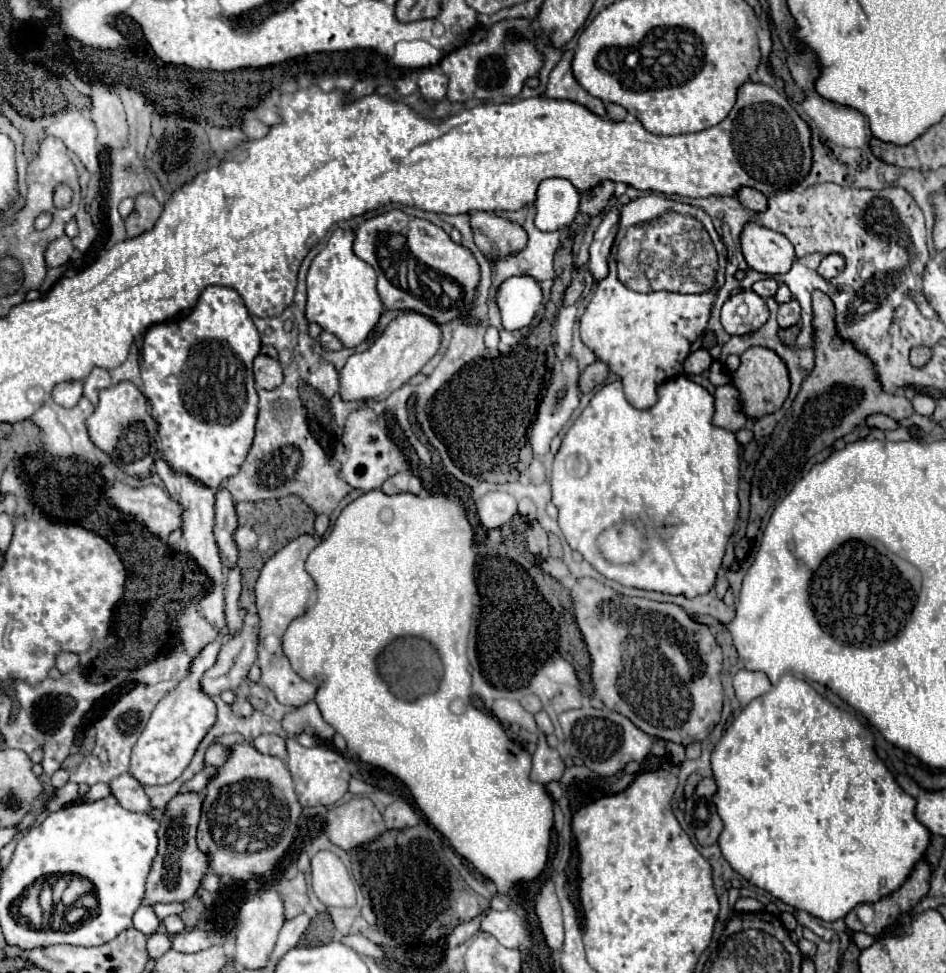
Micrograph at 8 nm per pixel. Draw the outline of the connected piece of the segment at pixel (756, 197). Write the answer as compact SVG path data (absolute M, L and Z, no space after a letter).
M745 187L745 189L739 189L737 193L737 199L741 201L741 205L753 213L763 213L767 211L767 197L757 191L757 189L751 189L751 187Z

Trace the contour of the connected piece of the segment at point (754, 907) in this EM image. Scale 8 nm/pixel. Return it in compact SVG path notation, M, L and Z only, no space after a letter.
M741 897L735 903L735 911L737 913L753 913L753 911L761 911L763 903L759 903L757 899L749 899L749 897Z

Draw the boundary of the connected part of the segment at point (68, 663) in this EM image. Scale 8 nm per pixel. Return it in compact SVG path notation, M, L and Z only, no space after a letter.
M61 653L61 655L57 657L57 669L59 669L61 673L73 671L77 665L79 665L79 657L77 657L75 653Z

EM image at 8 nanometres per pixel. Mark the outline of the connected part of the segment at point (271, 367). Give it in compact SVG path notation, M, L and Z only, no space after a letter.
M263 353L255 359L255 383L257 389L277 389L283 383L283 369L281 363L273 357L267 357Z

